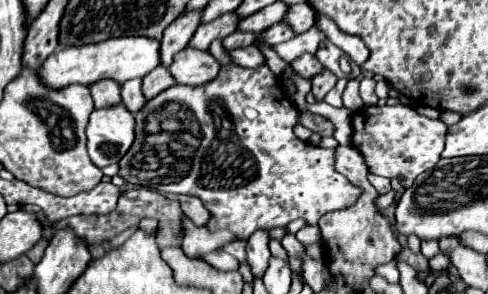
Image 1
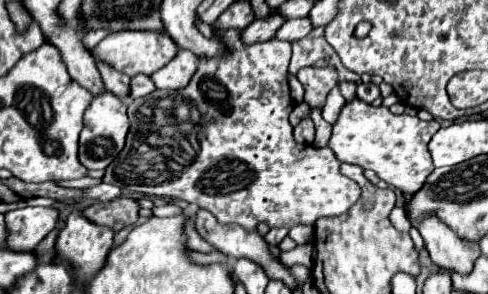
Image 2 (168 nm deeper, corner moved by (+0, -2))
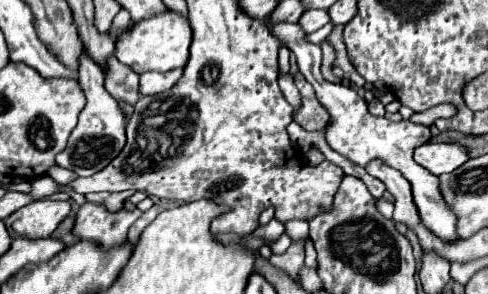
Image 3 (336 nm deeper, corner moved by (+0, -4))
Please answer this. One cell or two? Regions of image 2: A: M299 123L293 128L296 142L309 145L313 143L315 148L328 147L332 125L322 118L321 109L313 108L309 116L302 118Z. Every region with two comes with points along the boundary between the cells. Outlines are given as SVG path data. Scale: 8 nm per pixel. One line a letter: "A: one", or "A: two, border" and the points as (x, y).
A: two, border (309, 114), (314, 127), (313, 143)

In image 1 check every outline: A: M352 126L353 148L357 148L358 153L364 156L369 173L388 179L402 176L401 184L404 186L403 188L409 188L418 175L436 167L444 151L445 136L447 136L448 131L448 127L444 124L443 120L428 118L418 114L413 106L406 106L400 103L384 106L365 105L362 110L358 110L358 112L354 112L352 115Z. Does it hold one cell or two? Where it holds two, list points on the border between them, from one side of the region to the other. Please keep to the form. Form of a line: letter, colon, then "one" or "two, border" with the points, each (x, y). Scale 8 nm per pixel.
A: one

